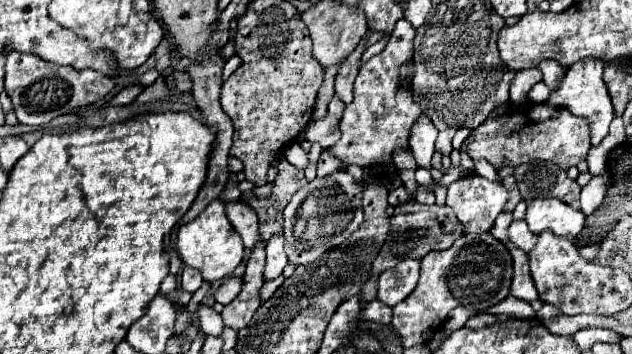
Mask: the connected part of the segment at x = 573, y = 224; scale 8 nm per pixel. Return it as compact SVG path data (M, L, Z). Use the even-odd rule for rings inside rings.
M534 199L528 203L526 223L534 233L552 231L556 237L576 239L584 229L586 215L558 199Z

